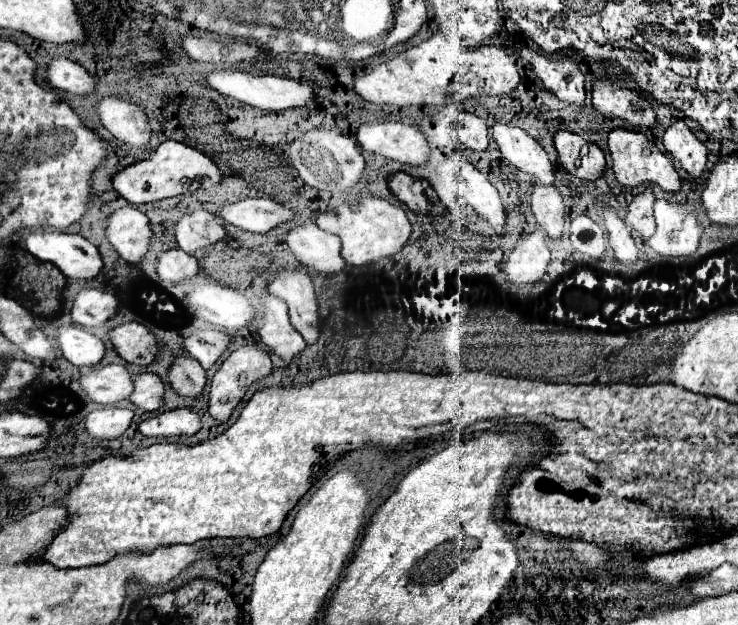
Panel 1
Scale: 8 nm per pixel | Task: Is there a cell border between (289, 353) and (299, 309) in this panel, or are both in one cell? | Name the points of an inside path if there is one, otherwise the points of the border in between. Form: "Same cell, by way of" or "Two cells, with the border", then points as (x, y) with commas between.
Two cells, with the border (268, 293), (281, 299), (288, 306), (290, 323), (298, 330), (298, 333), (304, 338), (307, 345)

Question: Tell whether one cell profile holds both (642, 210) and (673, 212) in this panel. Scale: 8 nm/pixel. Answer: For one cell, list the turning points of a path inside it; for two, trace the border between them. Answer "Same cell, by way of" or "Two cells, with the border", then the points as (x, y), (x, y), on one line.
Two cells, with the border (650, 237), (652, 237), (656, 230), (656, 222), (653, 214), (653, 206), (656, 201)

